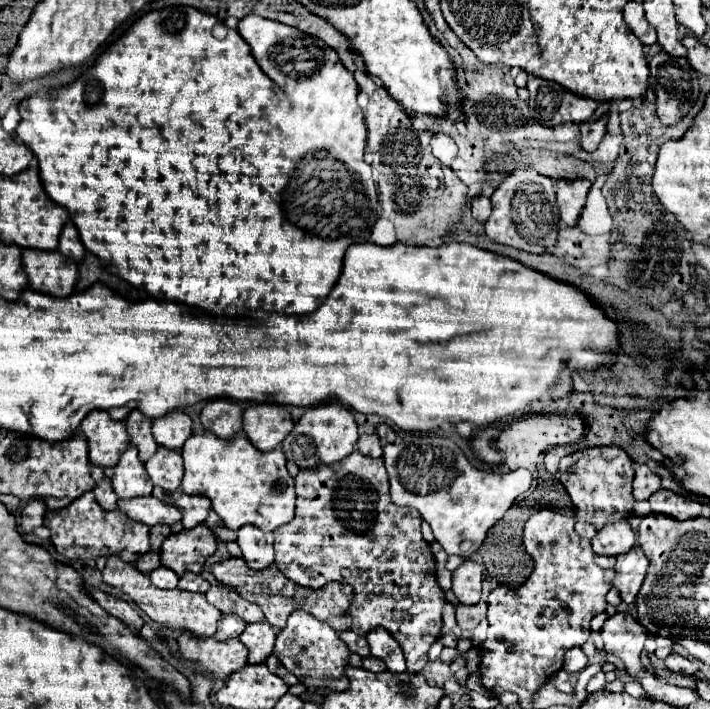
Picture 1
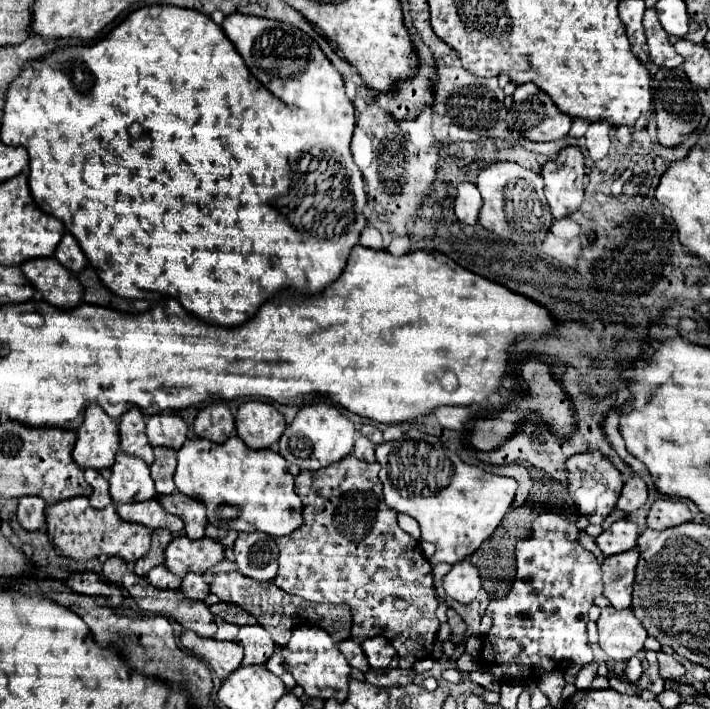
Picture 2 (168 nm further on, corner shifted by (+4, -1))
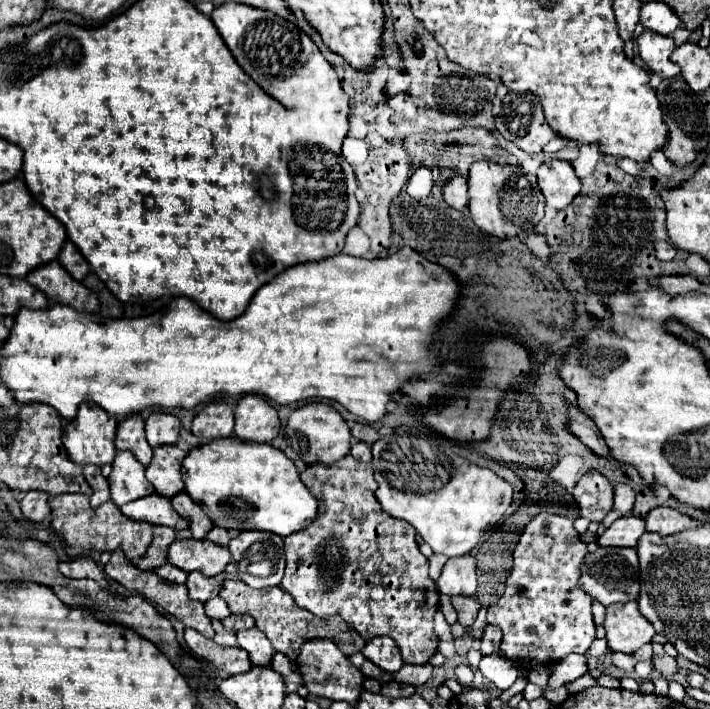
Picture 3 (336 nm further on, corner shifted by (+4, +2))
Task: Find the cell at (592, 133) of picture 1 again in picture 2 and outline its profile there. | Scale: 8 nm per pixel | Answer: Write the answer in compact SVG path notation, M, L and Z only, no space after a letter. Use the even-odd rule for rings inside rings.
M565 147L559 155L543 165L545 197L555 219L567 217L579 209L585 189L583 153L577 147Z

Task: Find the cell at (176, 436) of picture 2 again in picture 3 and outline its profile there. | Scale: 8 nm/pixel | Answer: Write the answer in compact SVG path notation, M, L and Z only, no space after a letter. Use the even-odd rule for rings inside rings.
M153 412L145 422L145 434L151 448L161 444L175 444L179 438L181 422L177 416L167 412Z

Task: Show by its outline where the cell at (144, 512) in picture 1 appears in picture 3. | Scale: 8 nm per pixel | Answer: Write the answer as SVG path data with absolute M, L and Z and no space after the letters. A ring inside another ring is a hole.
M151 494L147 498L139 498L135 502L129 502L125 506L121 506L121 512L127 518L133 520L143 520L149 524L163 524L175 530L187 528L187 520L183 520L171 506L169 498L159 496L159 494Z

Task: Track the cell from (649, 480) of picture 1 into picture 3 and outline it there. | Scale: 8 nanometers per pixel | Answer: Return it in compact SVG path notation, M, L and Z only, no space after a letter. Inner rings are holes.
M617 484L615 486L615 504L613 504L613 510L607 514L603 524L611 526L613 520L629 514L633 504L635 504L635 490L631 486L627 486L627 484Z

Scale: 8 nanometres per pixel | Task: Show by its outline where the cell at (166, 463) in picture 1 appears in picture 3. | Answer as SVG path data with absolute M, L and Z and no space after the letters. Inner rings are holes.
M177 444L159 446L153 450L153 460L147 466L147 478L157 494L171 498L183 492L183 480L181 480L183 456L185 452Z

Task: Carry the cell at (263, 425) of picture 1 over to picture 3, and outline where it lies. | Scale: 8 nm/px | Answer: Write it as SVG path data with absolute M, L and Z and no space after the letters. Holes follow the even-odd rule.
M255 394L241 397L235 408L235 434L245 442L271 442L281 430L277 410L271 402Z

